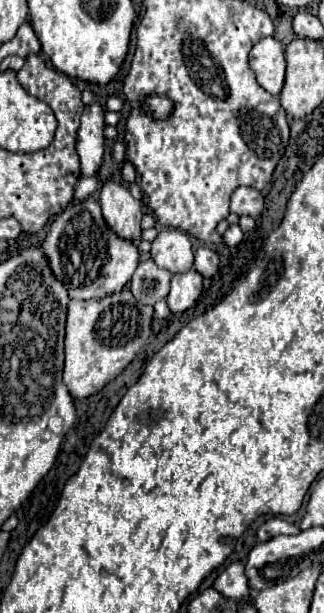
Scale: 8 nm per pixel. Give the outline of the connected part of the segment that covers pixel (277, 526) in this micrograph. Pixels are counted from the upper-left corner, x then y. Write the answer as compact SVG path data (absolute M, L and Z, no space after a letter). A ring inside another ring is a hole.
M270 518L270 520L266 520L266 522L258 528L256 536L258 536L260 542L264 542L264 540L270 540L272 536L278 536L278 534L292 536L292 534L296 534L296 532L300 532L298 526L282 520L282 518Z

